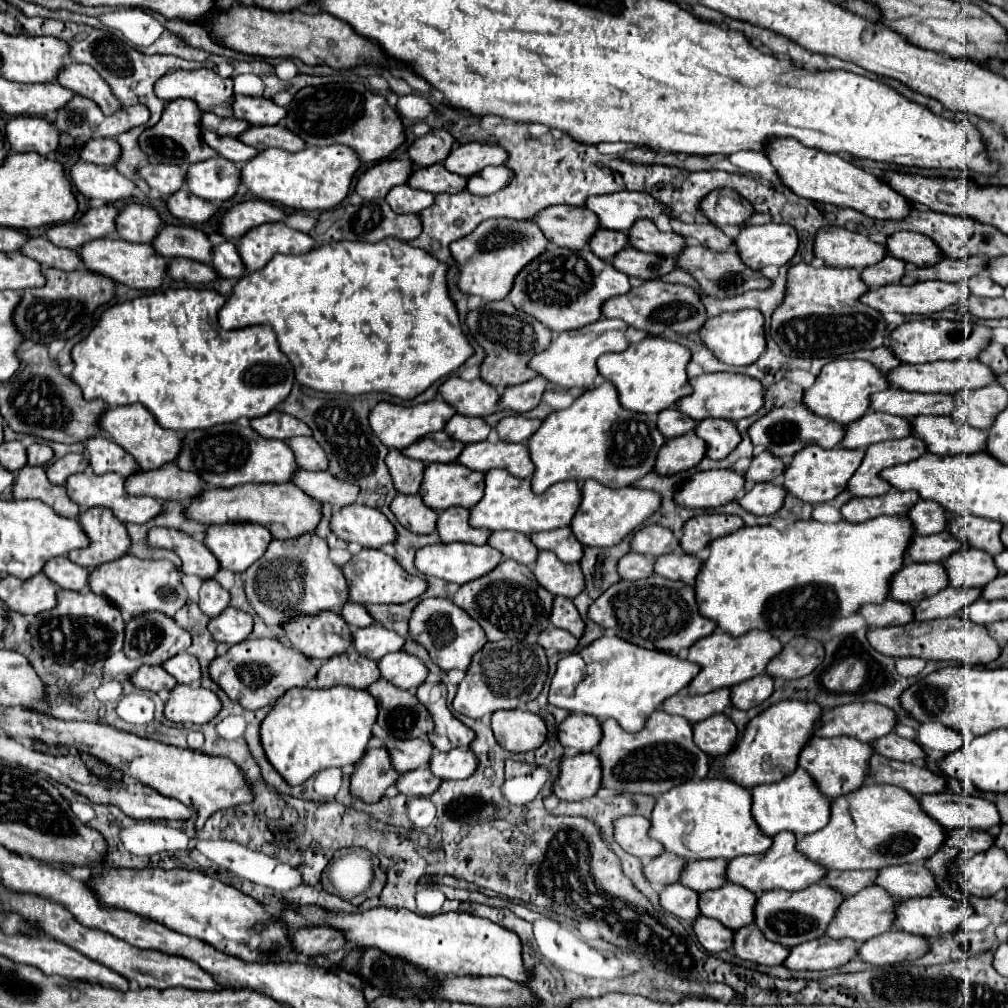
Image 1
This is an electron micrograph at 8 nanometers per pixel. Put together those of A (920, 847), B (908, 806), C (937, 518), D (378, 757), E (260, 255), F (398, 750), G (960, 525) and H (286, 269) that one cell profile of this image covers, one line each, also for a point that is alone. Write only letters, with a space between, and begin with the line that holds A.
A B
C
D
E
F
G
H

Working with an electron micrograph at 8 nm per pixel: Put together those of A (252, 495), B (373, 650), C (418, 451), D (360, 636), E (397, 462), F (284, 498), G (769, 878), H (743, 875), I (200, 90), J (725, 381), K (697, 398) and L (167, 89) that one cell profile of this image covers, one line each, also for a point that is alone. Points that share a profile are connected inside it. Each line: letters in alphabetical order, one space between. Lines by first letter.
A F
B D
C
E
G H
I L
J K

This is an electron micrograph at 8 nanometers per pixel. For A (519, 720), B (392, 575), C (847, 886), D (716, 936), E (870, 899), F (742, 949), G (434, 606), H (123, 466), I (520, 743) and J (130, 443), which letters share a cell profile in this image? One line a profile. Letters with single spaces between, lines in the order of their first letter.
A I
B
C
D
E
F
G
H
J

